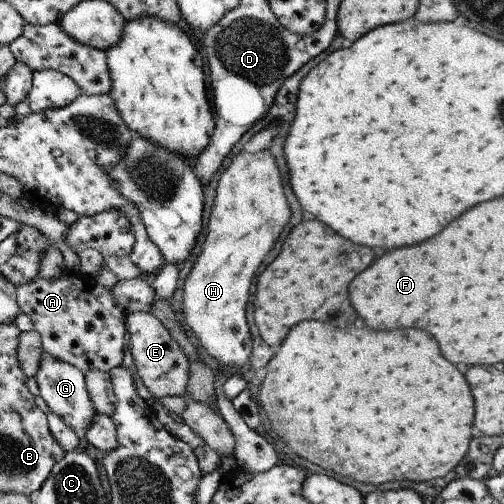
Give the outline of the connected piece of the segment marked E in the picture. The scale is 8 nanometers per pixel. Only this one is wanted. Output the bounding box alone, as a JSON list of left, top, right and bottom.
[127,312,190,399]

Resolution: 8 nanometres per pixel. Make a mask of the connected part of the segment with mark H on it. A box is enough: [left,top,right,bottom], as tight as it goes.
[182,150,290,368]

